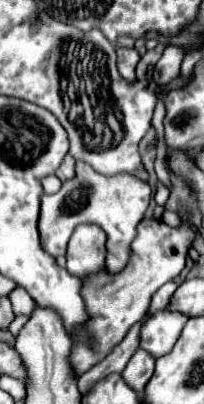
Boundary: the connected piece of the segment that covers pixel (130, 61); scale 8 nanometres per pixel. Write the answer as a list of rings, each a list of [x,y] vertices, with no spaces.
[[[116,49],[116,53],[118,53],[118,59],[120,59],[120,67],[118,67],[118,73],[126,79],[126,81],[130,81],[130,83],[134,83],[136,81],[136,57],[134,57],[134,49]]]

